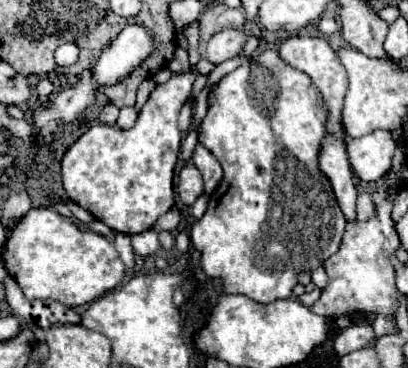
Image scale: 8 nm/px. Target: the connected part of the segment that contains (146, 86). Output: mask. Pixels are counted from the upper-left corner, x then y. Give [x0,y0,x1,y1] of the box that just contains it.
[135,78,155,112]

